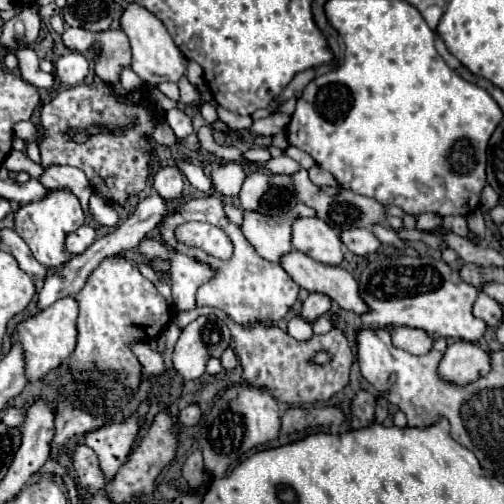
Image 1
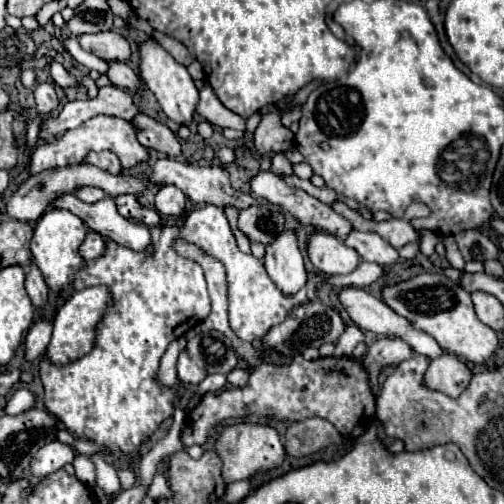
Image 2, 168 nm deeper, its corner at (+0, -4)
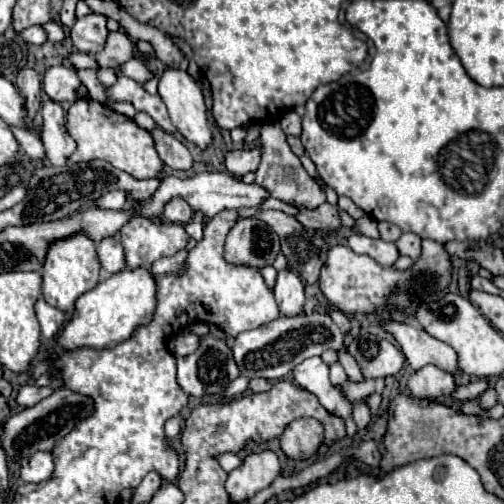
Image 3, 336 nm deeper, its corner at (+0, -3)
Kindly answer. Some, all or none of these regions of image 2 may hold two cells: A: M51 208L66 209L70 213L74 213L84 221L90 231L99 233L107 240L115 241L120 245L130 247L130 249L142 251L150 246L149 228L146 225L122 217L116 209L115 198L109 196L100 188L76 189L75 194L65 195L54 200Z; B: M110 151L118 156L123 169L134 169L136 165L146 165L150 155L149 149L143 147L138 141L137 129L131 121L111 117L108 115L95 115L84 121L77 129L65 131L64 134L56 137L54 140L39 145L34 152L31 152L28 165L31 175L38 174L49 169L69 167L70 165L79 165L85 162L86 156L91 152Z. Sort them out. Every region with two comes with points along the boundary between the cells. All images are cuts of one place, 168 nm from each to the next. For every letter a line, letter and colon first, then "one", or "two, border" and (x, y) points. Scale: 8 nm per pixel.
A: two, border (74, 194), (86, 203), (96, 203), (109, 197)
B: one

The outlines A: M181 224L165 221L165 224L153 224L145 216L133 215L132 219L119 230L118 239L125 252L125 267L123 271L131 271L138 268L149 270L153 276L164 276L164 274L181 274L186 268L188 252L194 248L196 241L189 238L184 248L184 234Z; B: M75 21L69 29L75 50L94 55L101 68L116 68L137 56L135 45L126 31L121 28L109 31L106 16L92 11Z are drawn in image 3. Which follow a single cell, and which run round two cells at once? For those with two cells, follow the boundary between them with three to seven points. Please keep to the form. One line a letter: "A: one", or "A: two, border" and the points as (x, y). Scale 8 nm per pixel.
A: two, border (183, 248), (173, 256), (167, 255), (158, 259), (151, 266), (151, 270)
B: two, border (109, 31), (103, 46), (95, 55)

